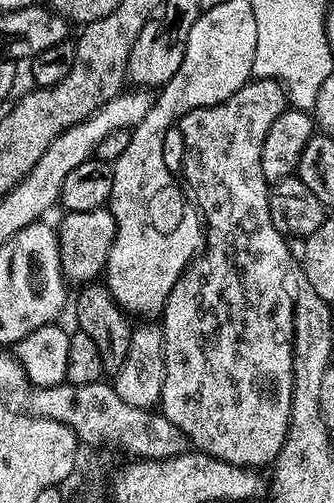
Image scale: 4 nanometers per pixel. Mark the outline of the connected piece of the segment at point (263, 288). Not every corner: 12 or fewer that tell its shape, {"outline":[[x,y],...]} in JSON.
{"outline":[[254,78],[181,118],[205,245],[159,319],[159,411],[268,468],[293,396],[289,244]]}

